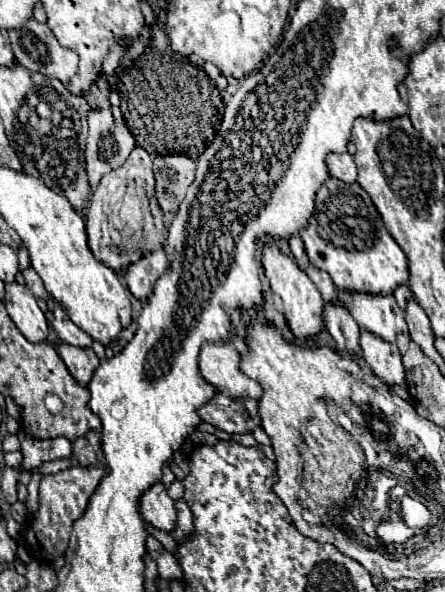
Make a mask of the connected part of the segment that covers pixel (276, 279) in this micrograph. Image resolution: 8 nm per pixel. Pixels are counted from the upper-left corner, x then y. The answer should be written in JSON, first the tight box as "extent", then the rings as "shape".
{"extent":[262,243,324,341],"shape":[[[266,243],[262,249],[262,267],[270,281],[272,291],[282,299],[282,313],[294,337],[300,341],[316,337],[324,329],[324,301],[316,285],[310,281],[310,277],[304,271],[300,271],[292,257],[282,255],[282,251],[272,243]]]}

